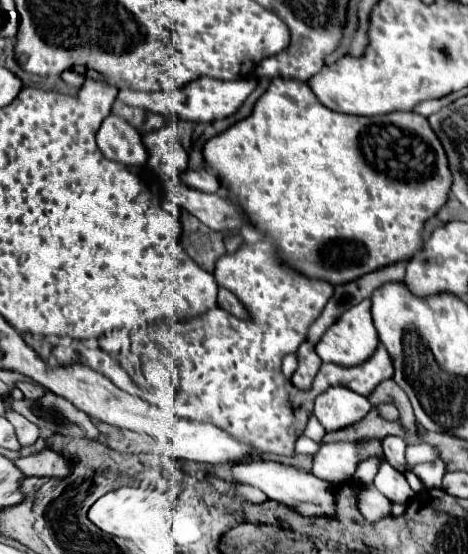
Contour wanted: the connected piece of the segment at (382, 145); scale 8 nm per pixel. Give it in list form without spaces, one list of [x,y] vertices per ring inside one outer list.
[[[274,78],[270,82],[268,90],[258,98],[252,114],[246,116],[244,120],[232,124],[222,134],[210,138],[202,148],[202,156],[204,156],[204,162],[220,178],[220,184],[232,194],[234,202],[244,210],[244,216],[248,218],[248,222],[254,228],[258,228],[264,236],[272,238],[276,252],[280,254],[278,260],[284,262],[286,266],[290,266],[292,270],[306,274],[308,278],[326,280],[332,286],[352,282],[372,270],[378,270],[384,264],[392,264],[398,260],[410,260],[412,254],[422,248],[420,232],[422,232],[424,222],[444,206],[444,202],[448,200],[450,184],[452,184],[444,148],[440,146],[440,140],[436,138],[436,134],[432,130],[428,130],[428,120],[424,116],[414,114],[414,112],[390,112],[384,116],[348,116],[348,114],[332,112],[332,110],[324,108],[318,102],[318,98],[308,90],[308,84],[300,82],[300,80]]]

